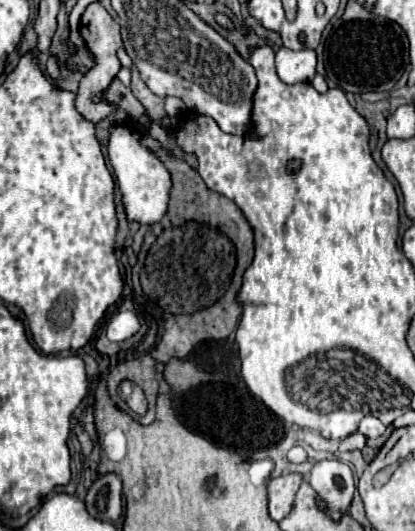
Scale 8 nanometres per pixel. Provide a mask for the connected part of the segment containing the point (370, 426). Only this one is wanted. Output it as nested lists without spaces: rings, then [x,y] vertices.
[[[368,415],[368,417],[364,417],[362,419],[362,423],[360,423],[360,429],[358,429],[362,435],[366,435],[368,439],[372,439],[372,437],[378,437],[378,435],[382,435],[384,431],[386,431],[386,427],[380,423],[380,419],[376,419],[376,417],[372,417],[372,415]]]

